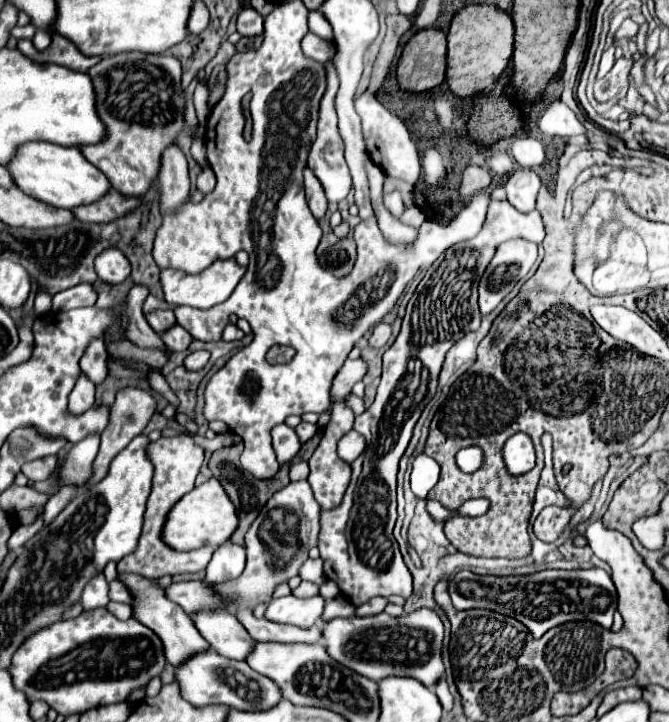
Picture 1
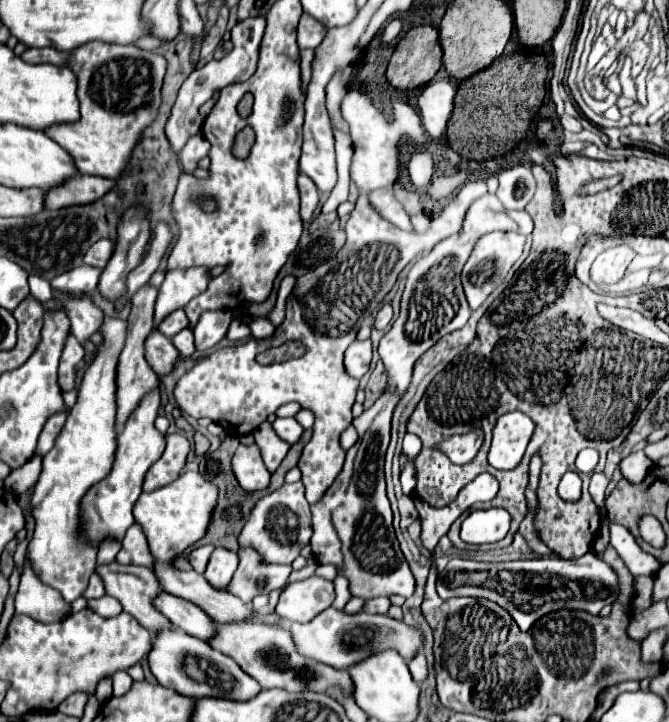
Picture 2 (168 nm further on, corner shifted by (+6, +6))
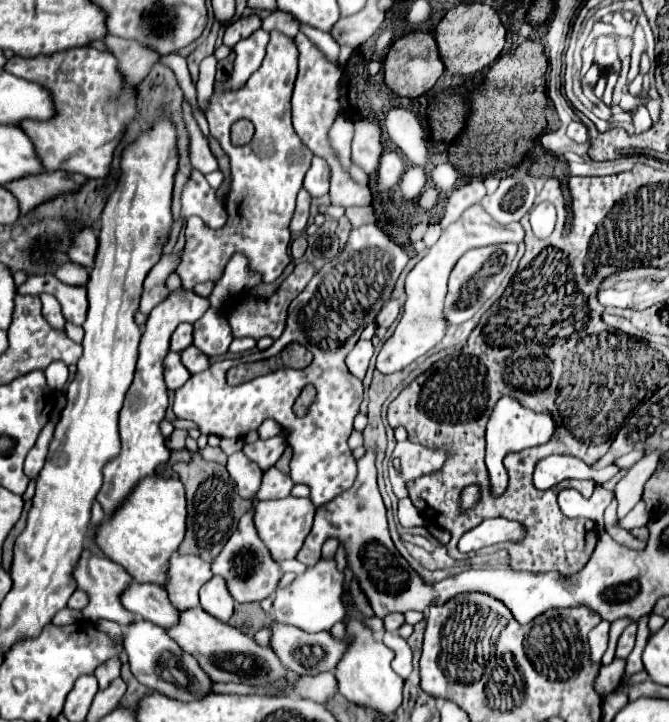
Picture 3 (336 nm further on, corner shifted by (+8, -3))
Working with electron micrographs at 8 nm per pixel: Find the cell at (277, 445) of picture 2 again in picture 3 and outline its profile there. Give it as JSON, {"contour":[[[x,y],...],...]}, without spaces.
{"contour":[[[271,466],[263,474],[263,484],[261,484],[257,498],[259,500],[287,498],[291,494],[291,488],[293,488],[293,480],[289,476],[285,476],[281,470],[277,470],[275,466]]]}

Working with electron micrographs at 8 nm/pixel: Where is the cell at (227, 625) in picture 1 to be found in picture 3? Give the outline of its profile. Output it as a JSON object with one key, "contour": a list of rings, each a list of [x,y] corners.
{"contour":[[[133,582],[131,588],[123,592],[123,606],[135,616],[149,620],[161,628],[173,628],[181,612],[171,604],[165,590],[155,588],[155,584],[137,584]]]}

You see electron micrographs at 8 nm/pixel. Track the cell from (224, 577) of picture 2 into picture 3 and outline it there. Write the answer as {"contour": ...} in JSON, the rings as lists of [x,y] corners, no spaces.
{"contour":[[[213,576],[201,588],[201,606],[205,612],[213,614],[217,620],[227,622],[233,614],[233,598],[229,596],[225,578]]]}

